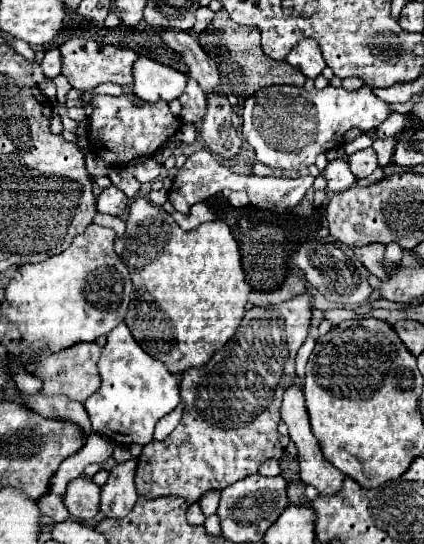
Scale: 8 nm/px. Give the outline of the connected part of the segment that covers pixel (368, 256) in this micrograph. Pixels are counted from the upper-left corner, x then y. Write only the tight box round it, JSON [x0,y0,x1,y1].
[353,244,385,276]

